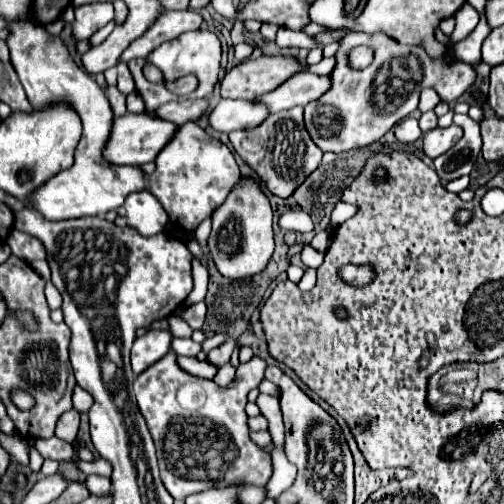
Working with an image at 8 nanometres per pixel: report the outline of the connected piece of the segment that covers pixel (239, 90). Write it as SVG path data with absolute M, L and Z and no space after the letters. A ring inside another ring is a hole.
M292 57L248 59L224 73L220 79L220 95L224 99L256 99L298 71L304 71L304 67Z

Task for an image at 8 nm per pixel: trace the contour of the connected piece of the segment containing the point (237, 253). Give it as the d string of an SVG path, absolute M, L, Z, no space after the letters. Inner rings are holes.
M240 177L228 199L212 213L212 233L208 239L210 255L218 271L228 279L246 279L260 273L274 253L272 207L260 183L252 177Z

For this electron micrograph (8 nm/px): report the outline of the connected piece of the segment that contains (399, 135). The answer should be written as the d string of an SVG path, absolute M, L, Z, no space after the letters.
M414 117L402 119L402 121L396 125L394 133L396 133L396 139L402 141L402 143L414 143L414 141L420 139L420 135L422 135L422 131L420 131L420 127L418 127L418 121L416 121Z

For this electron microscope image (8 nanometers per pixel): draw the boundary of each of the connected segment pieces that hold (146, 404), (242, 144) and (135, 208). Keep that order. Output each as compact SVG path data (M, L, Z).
M170 351L136 377L134 393L138 407L146 417L158 451L162 483L174 499L184 499L212 487L266 485L272 475L270 455L248 437L248 415L244 411L246 395L260 385L264 369L264 359L254 355L248 363L238 365L236 377L228 387L220 387L214 381L184 373Z
M302 107L272 113L268 115L268 119L264 119L264 123L260 123L260 127L232 131L228 137L236 153L260 175L266 187L282 199L292 195L292 191L320 165L322 159L322 151L314 145L308 131L304 129Z
M148 189L128 195L124 207L126 207L128 225L146 237L162 233L170 225L164 207L160 207L160 201L154 199L154 195Z

